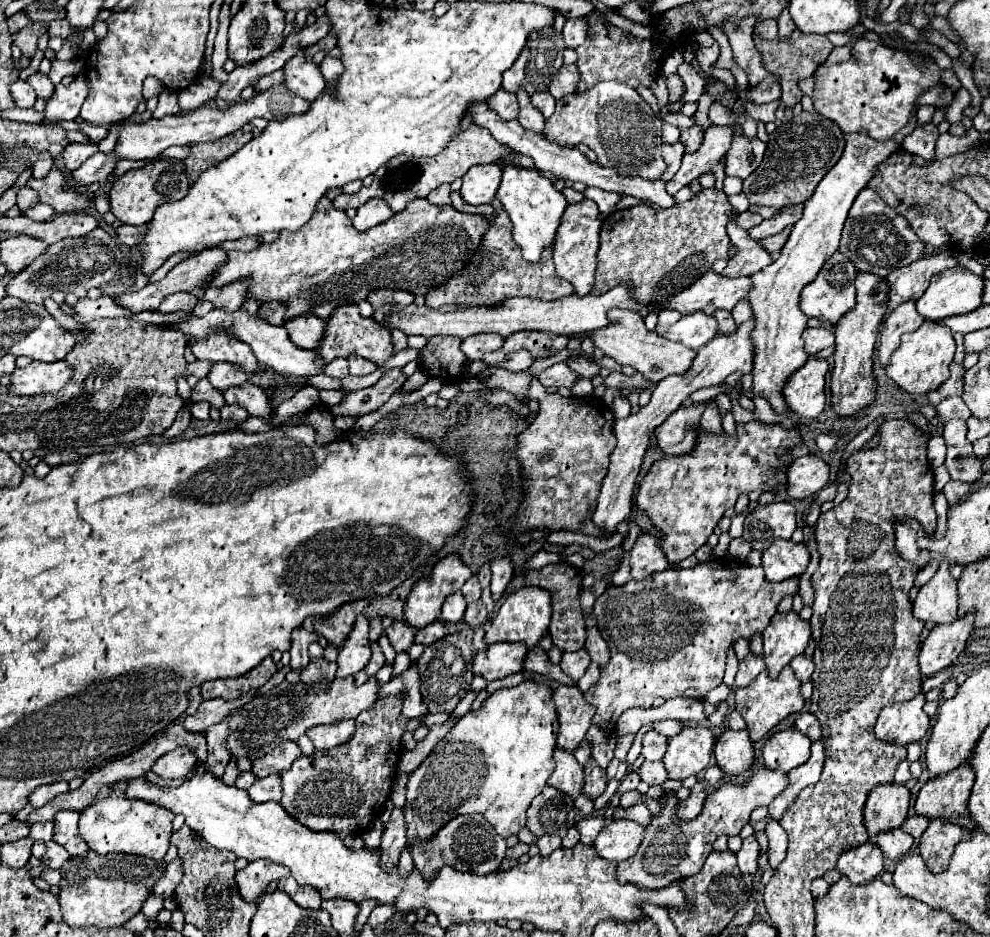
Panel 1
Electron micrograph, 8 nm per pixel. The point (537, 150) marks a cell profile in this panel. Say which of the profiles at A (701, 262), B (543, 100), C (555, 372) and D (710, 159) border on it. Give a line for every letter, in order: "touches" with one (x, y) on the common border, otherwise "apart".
A: touches (668, 207)
B: apart
C: apart
D: touches (667, 191)

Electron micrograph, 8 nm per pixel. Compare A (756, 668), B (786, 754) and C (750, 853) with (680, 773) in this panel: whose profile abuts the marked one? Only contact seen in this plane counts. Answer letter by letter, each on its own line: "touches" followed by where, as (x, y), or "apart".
A: apart
B: apart
C: apart

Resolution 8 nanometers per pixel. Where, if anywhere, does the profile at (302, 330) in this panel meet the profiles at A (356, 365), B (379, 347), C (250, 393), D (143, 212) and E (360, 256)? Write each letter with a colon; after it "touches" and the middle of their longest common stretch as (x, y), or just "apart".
A: apart
B: touches (322, 336)
C: apart
D: apart
E: touches (305, 313)

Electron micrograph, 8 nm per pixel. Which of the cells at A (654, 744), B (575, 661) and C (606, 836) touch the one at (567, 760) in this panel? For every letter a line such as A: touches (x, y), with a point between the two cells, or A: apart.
A: apart
B: apart
C: apart

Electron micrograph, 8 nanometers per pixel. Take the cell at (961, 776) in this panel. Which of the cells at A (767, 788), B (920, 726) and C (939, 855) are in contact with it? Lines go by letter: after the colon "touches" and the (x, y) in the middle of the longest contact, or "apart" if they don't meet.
A: apart
B: apart
C: touches (952, 823)

